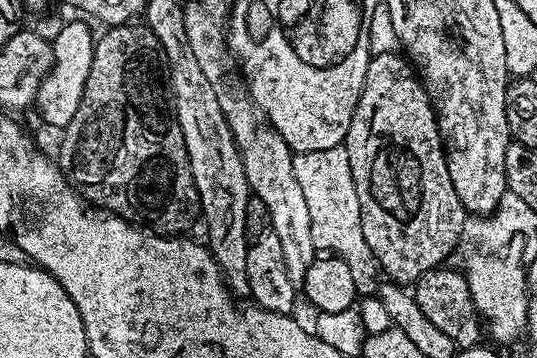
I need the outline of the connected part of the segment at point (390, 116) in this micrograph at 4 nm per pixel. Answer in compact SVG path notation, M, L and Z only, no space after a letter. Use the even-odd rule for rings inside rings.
M391 51L369 58L362 93L342 146L350 157L350 173L358 193L362 237L366 237L366 245L370 245L379 270L383 274L385 271L393 283L415 284L433 267L441 266L455 249L464 231L466 212L462 201L458 201L458 193L454 193L454 181L450 181L448 156L444 154L436 109L420 76L403 54Z

